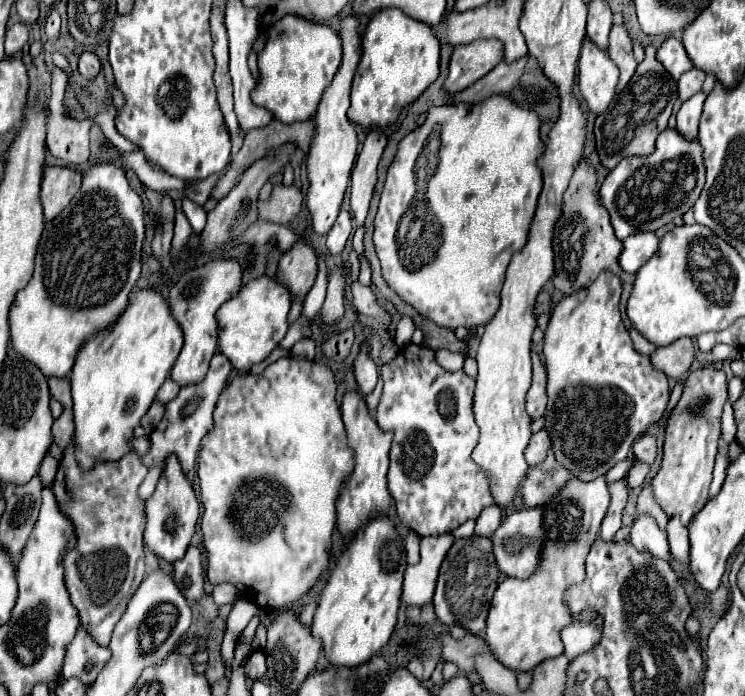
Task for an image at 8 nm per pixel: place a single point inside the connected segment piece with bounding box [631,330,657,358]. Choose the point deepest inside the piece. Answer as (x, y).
(642, 346)

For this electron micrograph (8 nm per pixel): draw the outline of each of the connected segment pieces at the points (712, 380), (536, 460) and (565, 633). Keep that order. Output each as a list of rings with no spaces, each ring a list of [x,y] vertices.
[[[713,366],[693,370],[685,380],[685,388],[679,404],[671,412],[665,434],[665,454],[659,474],[653,478],[653,496],[667,514],[679,514],[683,524],[689,524],[693,516],[709,500],[711,472],[717,456],[717,442],[721,436],[719,420],[727,402],[725,372]]]
[[[539,430],[537,434],[531,436],[531,442],[527,446],[527,452],[525,452],[525,460],[529,466],[535,466],[535,464],[541,464],[543,458],[547,456],[547,450],[551,446],[551,440],[549,440],[549,434],[545,430]]]
[[[574,615],[573,623],[563,628],[560,632],[561,642],[565,648],[565,656],[573,662],[575,658],[591,652],[601,640],[603,622],[599,615],[589,622],[582,622],[581,615]]]

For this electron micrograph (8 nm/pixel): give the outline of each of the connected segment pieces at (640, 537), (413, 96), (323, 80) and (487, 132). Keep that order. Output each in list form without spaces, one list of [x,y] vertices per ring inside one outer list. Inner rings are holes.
[[[639,516],[631,526],[631,544],[641,554],[651,554],[659,560],[671,562],[671,552],[667,544],[667,536],[657,528],[655,520],[649,516]]]
[[[383,8],[377,10],[371,18],[371,22],[365,28],[363,34],[363,52],[361,52],[361,60],[353,78],[353,86],[351,86],[351,108],[349,108],[349,120],[355,124],[361,124],[365,128],[373,128],[373,126],[387,126],[391,122],[397,120],[397,116],[401,114],[401,110],[405,106],[409,106],[411,102],[415,102],[423,90],[427,90],[439,76],[439,40],[435,36],[435,32],[419,22],[413,20],[409,16],[403,16],[403,12],[399,12],[397,8]]]
[[[283,16],[269,28],[265,48],[259,54],[261,82],[255,88],[255,104],[273,112],[273,116],[283,124],[309,120],[339,64],[341,38],[335,30],[303,16]]]
[[[495,94],[489,96],[473,106],[463,104],[463,102],[447,102],[445,106],[431,106],[427,110],[427,118],[423,122],[423,126],[419,126],[415,132],[409,132],[399,144],[397,144],[397,152],[395,158],[391,162],[391,166],[387,168],[387,180],[381,192],[381,200],[379,200],[379,208],[377,208],[377,216],[375,216],[375,234],[373,234],[373,244],[375,244],[375,254],[379,258],[381,264],[381,272],[383,272],[383,280],[387,282],[387,286],[409,306],[413,306],[423,318],[435,322],[437,326],[443,328],[459,328],[459,326],[479,326],[485,324],[487,320],[493,318],[493,314],[499,308],[501,302],[501,286],[503,286],[503,278],[505,278],[505,270],[495,270],[497,268],[497,260],[503,254],[515,254],[523,248],[523,244],[527,242],[529,236],[529,228],[531,228],[531,220],[535,216],[535,208],[537,208],[537,198],[539,198],[539,188],[543,182],[543,174],[539,172],[539,158],[545,152],[545,146],[539,138],[539,128],[541,128],[541,120],[537,116],[537,112],[533,110],[525,110],[521,106],[517,106],[511,98],[503,96],[503,94]]]

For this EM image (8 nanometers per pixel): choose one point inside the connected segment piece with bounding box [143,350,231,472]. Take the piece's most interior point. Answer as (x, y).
(187, 420)

